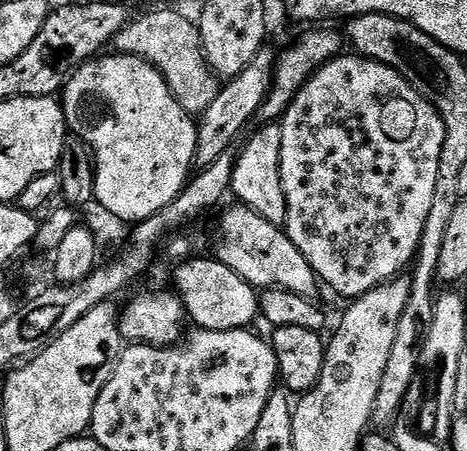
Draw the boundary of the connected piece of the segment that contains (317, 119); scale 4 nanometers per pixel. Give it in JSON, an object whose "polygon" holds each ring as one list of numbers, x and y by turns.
{"polygon":[[341,54,336,59,324,64,317,70,310,79,302,86,300,93,294,98,294,102,285,110,282,119,279,121,282,130,282,166,280,173,282,174,282,190,286,194,286,218,283,227,288,233,290,242,294,242,294,246,298,246,298,250,302,250,302,258,306,258,306,262,310,262,310,266,316,271,317,277,321,281,324,280,328,284,333,284,336,288,341,288,348,295,348,298,355,298,366,294,370,290,374,290,380,284,385,284,388,280,395,280,397,276,405,271,404,267,411,265,420,251,420,239,424,233,426,222,430,218,430,206,434,206,434,194,438,186,438,178,440,177,440,159,442,158,442,146,446,142,446,126,442,122,442,118,438,114,438,110,434,110,434,106,430,101,424,100,422,94,418,94,418,90,414,90,414,86,410,86,410,82,406,82,406,78,402,78,402,74,398,74,394,70,390,70,390,66,382,66,373,60,365,60,363,56,355,54]]}

